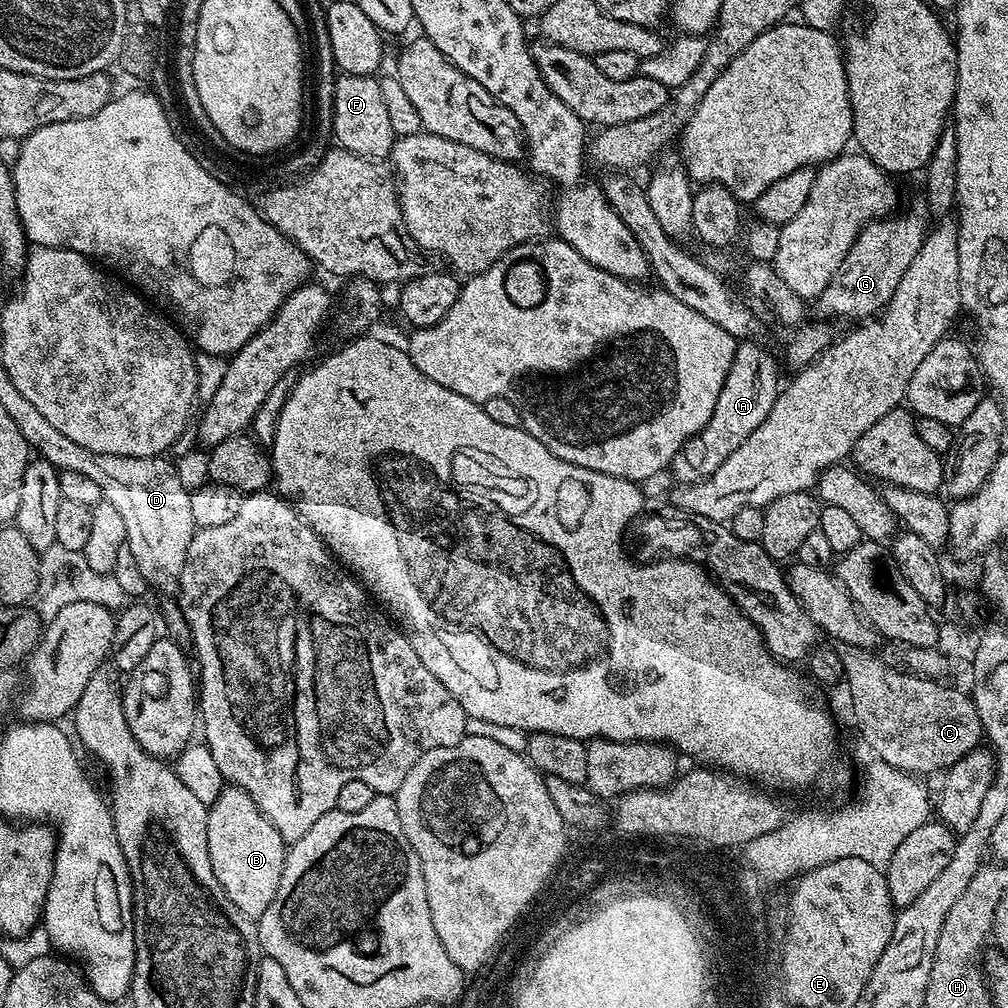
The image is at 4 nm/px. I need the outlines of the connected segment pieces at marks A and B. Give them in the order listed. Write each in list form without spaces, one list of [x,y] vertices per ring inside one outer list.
[[[755,339],[741,340],[736,345],[736,353],[730,362],[730,370],[726,374],[726,382],[722,384],[722,390],[718,394],[718,402],[714,404],[714,414],[710,416],[710,422],[701,430],[700,435],[687,440],[674,454],[670,465],[672,477],[677,485],[693,484],[699,480],[705,480],[734,450],[766,422],[766,414],[776,401],[776,395],[780,393],[782,379],[780,380],[780,368],[776,360],[760,344],[755,344]]]
[[[226,786],[218,794],[218,798],[208,810],[208,853],[210,854],[210,866],[214,866],[214,878],[226,890],[226,898],[242,910],[253,922],[259,921],[260,916],[274,902],[274,894],[278,894],[278,882],[282,882],[282,870],[284,869],[284,857],[286,845],[282,834],[274,830],[274,826],[258,810],[254,798],[246,794],[246,790],[235,786]]]

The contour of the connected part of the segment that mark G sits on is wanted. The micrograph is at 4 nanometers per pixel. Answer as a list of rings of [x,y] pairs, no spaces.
[[[912,208],[901,216],[889,214],[877,218],[856,235],[846,258],[842,258],[842,266],[838,266],[818,297],[822,315],[864,322],[887,308],[890,298],[894,298],[894,290],[898,290],[898,282],[902,282],[902,274],[906,274],[910,262],[914,262],[914,254],[924,245],[930,227],[929,221],[924,221],[925,209],[920,208]]]

